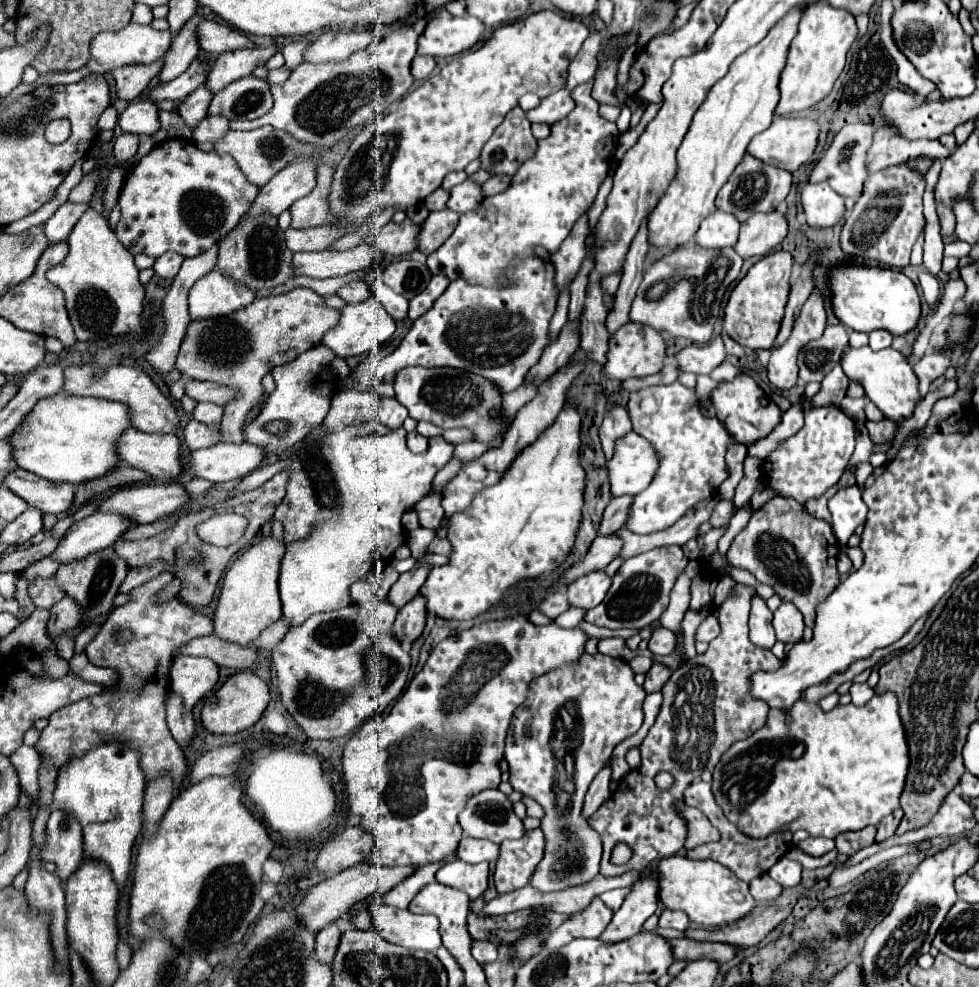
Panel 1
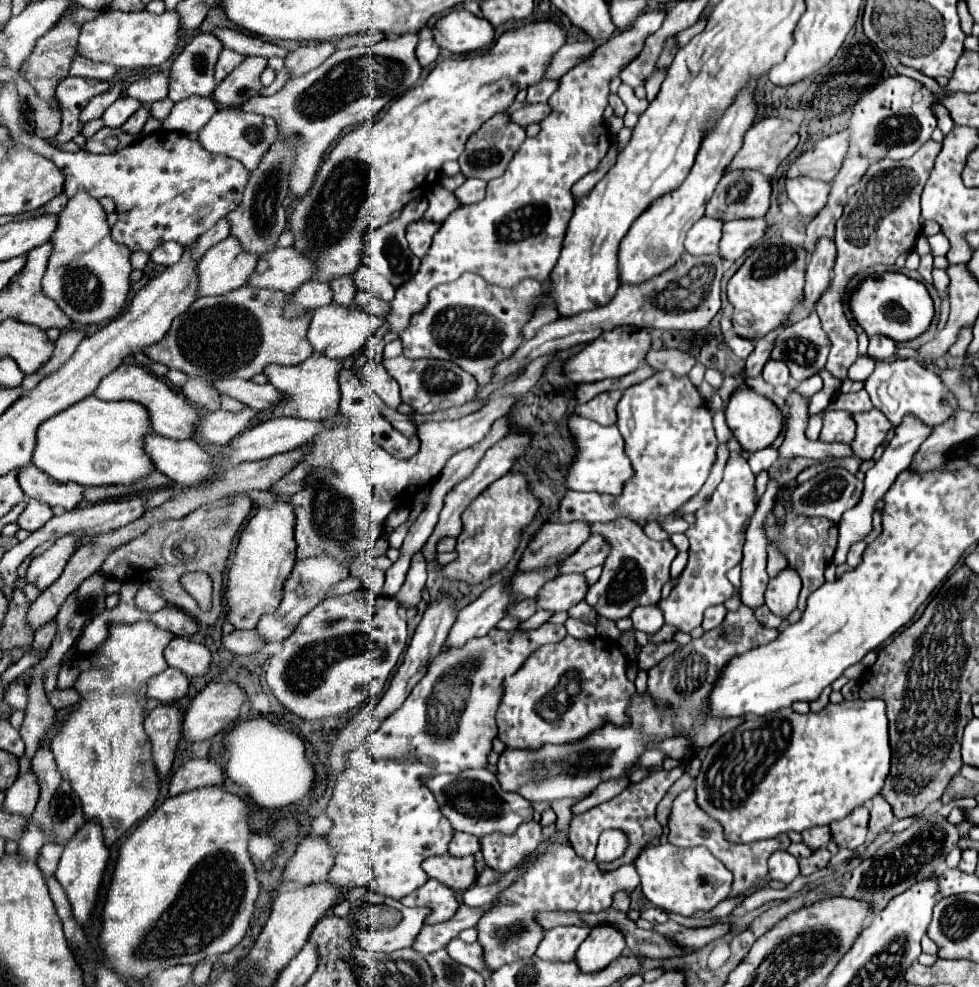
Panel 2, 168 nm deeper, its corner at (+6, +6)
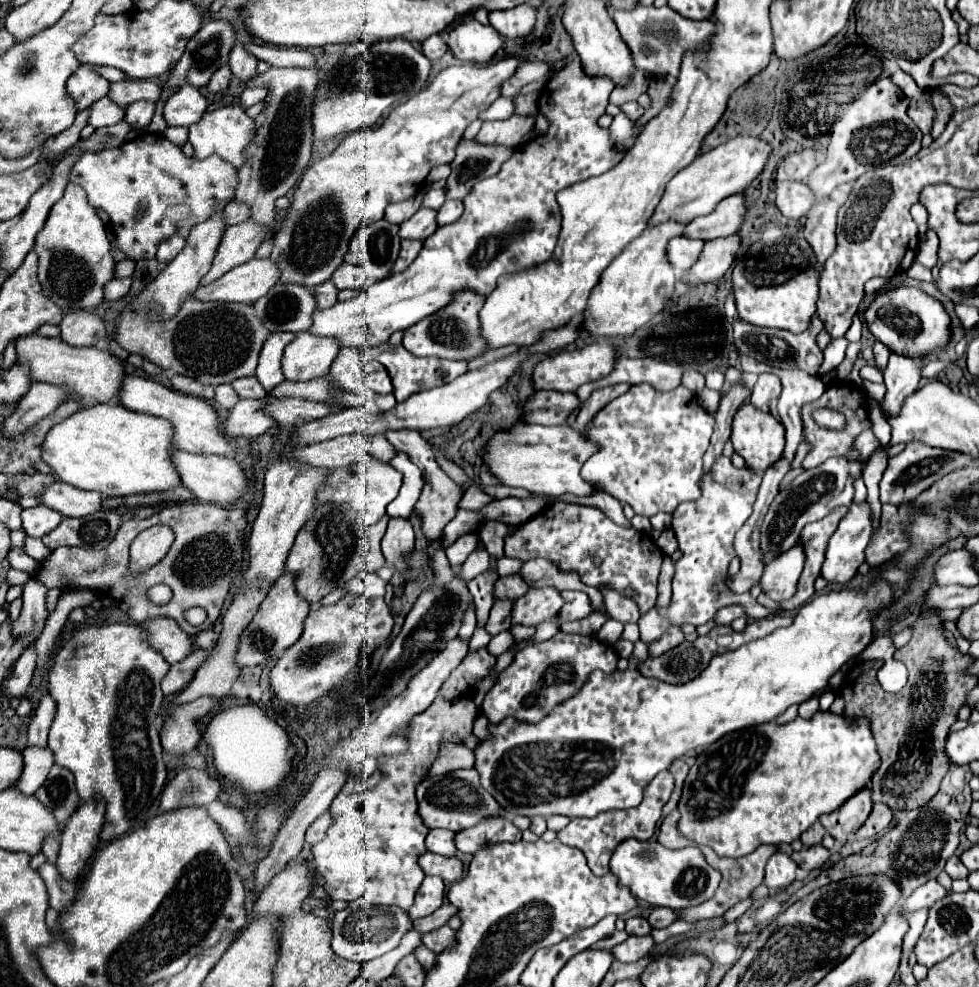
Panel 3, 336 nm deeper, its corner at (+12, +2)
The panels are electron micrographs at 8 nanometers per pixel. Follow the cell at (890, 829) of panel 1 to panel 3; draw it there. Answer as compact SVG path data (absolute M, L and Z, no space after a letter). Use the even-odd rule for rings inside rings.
M875 803L871 815L859 827L859 831L855 833L855 839L869 839L869 837L877 835L879 831L887 829L889 823L891 823L891 809L887 805L883 805L883 803Z

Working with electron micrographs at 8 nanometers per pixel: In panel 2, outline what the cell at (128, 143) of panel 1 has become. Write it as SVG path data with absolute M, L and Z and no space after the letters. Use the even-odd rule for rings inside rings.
M141 107L135 115L131 115L131 117L123 123L121 131L129 133L129 135L137 135L137 133L141 133L141 129L143 129L147 117L149 117L149 107Z

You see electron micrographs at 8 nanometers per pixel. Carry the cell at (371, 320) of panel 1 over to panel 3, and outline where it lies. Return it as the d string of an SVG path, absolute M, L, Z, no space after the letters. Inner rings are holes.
M307 331L297 333L283 355L283 375L289 381L309 381L329 373L339 353L339 343L331 337L315 337Z

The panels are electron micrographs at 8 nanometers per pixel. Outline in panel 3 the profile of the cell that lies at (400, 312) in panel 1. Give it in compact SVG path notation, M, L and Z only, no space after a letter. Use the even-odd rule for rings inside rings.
M341 263L335 273L331 275L331 281L337 289L363 289L369 285L369 279L363 275L363 271L355 271L355 265Z

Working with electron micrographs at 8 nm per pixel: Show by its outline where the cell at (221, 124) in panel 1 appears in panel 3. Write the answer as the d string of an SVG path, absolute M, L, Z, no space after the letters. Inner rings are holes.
M185 85L183 89L177 89L169 95L169 99L163 105L163 119L167 125L183 125L189 127L197 123L203 113L207 111L207 99L191 85Z

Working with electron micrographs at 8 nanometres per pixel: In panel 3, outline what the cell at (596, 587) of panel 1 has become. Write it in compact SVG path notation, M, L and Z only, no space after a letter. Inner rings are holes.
M543 587L543 589L529 589L527 595L519 597L513 603L511 617L513 623L521 625L539 625L541 621L553 619L563 605L563 597L557 589L553 587Z

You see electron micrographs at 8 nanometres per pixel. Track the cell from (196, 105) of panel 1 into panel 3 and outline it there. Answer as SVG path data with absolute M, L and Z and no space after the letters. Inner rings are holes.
M213 19L209 23L203 23L203 27L195 33L195 37L187 43L187 51L183 53L183 57L179 59L179 63L173 67L171 75L169 75L169 87L173 91L177 91L183 85L193 85L193 87L205 87L211 79L211 75L223 65L227 63L229 51L233 49L233 45L237 43L237 33L233 29L233 25L225 19Z

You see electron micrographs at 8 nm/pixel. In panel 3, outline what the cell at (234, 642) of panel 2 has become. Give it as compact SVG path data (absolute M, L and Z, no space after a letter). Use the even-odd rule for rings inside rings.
M207 629L203 633L199 633L195 639L193 639L193 645L195 647L203 647L203 649L213 649L217 643L217 633L213 629Z

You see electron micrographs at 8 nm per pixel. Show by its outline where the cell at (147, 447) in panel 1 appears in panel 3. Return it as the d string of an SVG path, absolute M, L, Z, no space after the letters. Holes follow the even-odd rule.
M175 451L173 461L175 461L177 473L179 473L183 485L189 491L193 491L199 501L211 501L215 505L229 507L245 495L247 477L235 459L219 457L219 455L193 455L193 453L185 453L185 451Z

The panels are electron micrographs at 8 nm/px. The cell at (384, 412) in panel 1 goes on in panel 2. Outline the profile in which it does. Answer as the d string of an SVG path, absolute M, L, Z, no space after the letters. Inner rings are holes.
M369 361L361 369L361 381L363 381L363 387L373 389L387 407L397 409L401 405L399 385L397 385L397 381L393 377L387 375L387 371L383 369L383 365L377 365L377 363Z

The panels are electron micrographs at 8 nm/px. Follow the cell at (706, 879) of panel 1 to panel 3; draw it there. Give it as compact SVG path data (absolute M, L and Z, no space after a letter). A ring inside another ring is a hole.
M625 839L617 845L611 857L611 873L625 885L633 897L653 905L653 907L669 907L669 909L683 909L691 905L699 905L713 897L715 889L719 887L721 873L707 865L705 857L697 847L685 849L665 849L655 839L637 841Z

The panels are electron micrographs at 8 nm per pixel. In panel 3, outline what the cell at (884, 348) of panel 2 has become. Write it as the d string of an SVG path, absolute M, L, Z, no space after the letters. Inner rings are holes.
M875 343L875 347L873 347L873 353L875 353L875 363L877 363L877 367L883 371L885 369L885 365L887 365L887 361L889 361L889 355L891 355L891 351L883 345L883 343Z

